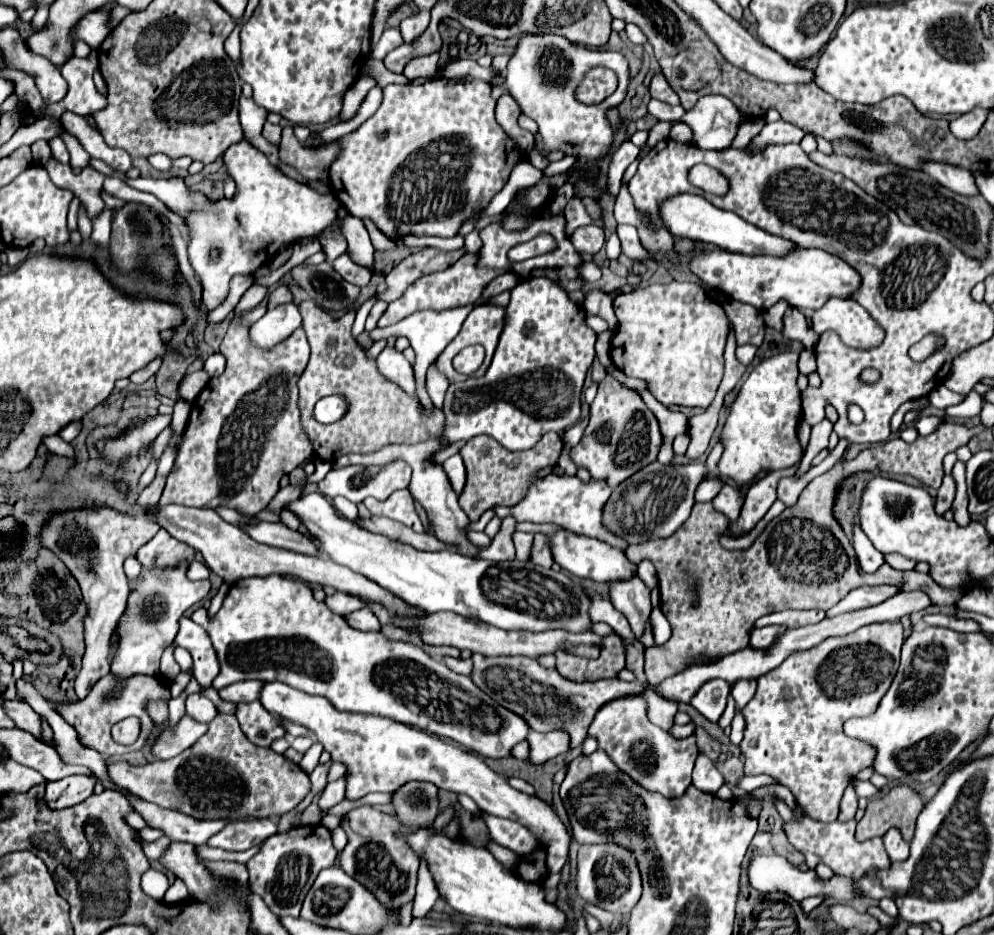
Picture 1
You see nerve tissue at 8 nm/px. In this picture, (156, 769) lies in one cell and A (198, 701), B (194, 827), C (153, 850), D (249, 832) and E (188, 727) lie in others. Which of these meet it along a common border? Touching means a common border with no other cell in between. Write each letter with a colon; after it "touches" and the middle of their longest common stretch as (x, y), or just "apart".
A: touches (213, 718)
B: touches (181, 812)
C: apart
D: touches (254, 817)
E: touches (187, 747)

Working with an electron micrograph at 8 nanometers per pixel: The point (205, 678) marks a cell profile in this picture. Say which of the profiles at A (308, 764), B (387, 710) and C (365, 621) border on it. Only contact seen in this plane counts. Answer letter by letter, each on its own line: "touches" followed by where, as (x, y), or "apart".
A: apart
B: touches (211, 644)
C: apart

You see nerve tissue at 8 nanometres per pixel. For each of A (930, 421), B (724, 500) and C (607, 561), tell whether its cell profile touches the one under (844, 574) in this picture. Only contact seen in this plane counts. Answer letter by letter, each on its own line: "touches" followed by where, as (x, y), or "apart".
A: touches (934, 430)
B: touches (719, 511)
C: touches (629, 557)

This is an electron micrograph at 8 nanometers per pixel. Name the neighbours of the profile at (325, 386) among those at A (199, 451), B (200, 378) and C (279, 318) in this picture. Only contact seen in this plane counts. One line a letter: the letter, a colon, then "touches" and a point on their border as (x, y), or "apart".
A: touches (298, 392)
B: apart
C: touches (300, 314)

